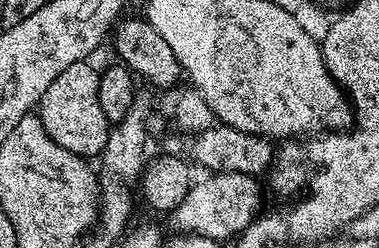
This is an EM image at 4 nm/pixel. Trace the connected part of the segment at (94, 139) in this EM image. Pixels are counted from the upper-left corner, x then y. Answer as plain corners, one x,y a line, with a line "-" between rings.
73,62
73,66
65,66
65,70
53,78
49,90
45,90
37,105
37,115
45,126
45,134
49,134
57,146
84,158
102,154
113,127
101,111
101,101
97,99
98,81
99,72
91,62

